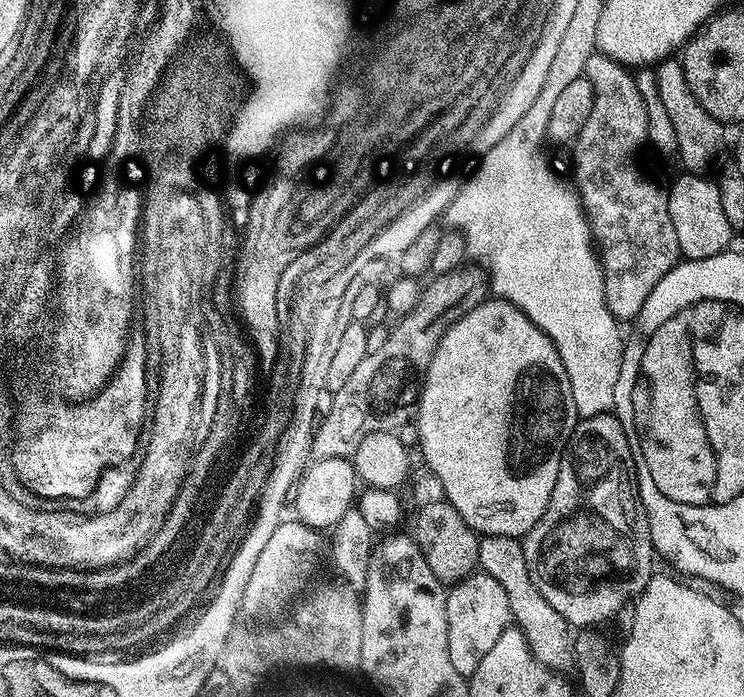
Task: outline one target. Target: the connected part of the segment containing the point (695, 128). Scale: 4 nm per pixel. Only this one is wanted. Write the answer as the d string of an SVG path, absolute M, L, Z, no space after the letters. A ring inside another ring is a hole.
M665 58L655 65L656 81L658 82L658 98L662 98L662 106L666 106L666 114L670 114L670 122L674 126L674 134L678 138L675 155L685 164L687 171L700 174L712 164L712 159L720 152L724 144L725 125L714 118L694 98L694 90L690 90L690 82L686 82L686 70L683 63L676 58Z

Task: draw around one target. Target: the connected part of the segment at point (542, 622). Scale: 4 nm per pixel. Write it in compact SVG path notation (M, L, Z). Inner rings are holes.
M483 535L479 544L479 567L496 578L506 591L512 619L523 630L531 653L552 671L571 671L575 667L575 635L572 626L542 597L541 591L530 578L523 543L517 537Z

